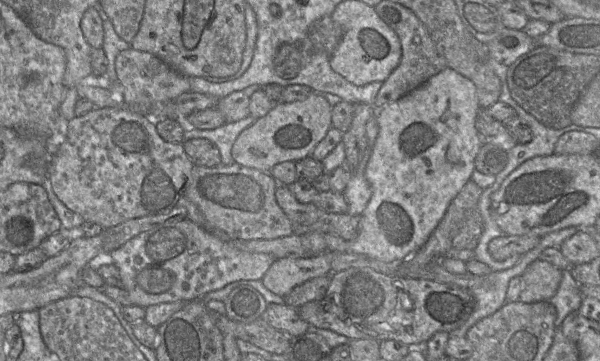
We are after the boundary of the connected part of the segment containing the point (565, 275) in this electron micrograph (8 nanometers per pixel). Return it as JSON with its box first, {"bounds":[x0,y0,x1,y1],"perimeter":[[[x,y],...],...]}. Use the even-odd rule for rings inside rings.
{"bounds":[548,270,583,328],"perimeter":[[[571,270],[562,271],[562,280],[557,293],[548,301],[557,311],[555,327],[561,328],[562,322],[572,312],[580,308],[583,296],[579,284],[570,274]]]}

